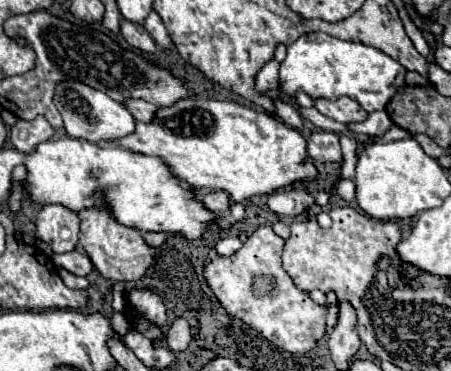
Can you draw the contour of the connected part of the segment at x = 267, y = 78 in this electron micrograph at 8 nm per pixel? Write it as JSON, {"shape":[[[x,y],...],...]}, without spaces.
{"shape":[[[270,60],[266,66],[262,66],[262,70],[256,74],[256,84],[254,88],[258,92],[272,92],[278,88],[278,62]]]}

